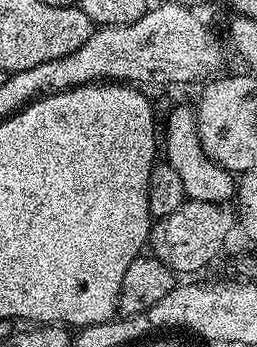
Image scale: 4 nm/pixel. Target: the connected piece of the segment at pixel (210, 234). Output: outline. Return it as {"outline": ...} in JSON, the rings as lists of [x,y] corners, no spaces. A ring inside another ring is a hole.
{"outline":[[[184,200],[178,211],[159,218],[148,235],[151,256],[157,257],[177,275],[200,273],[216,256],[225,252],[225,236],[230,227],[237,224],[238,217],[227,204],[202,203]]]}

